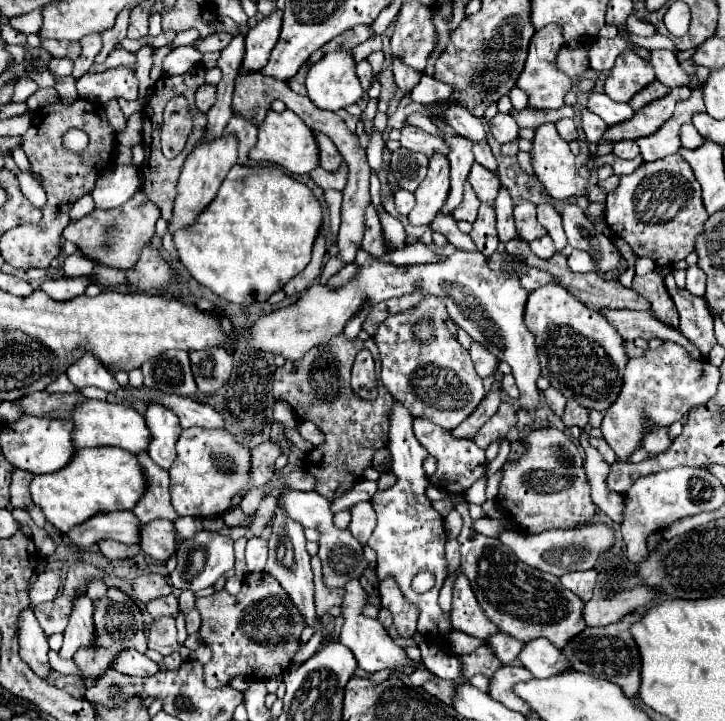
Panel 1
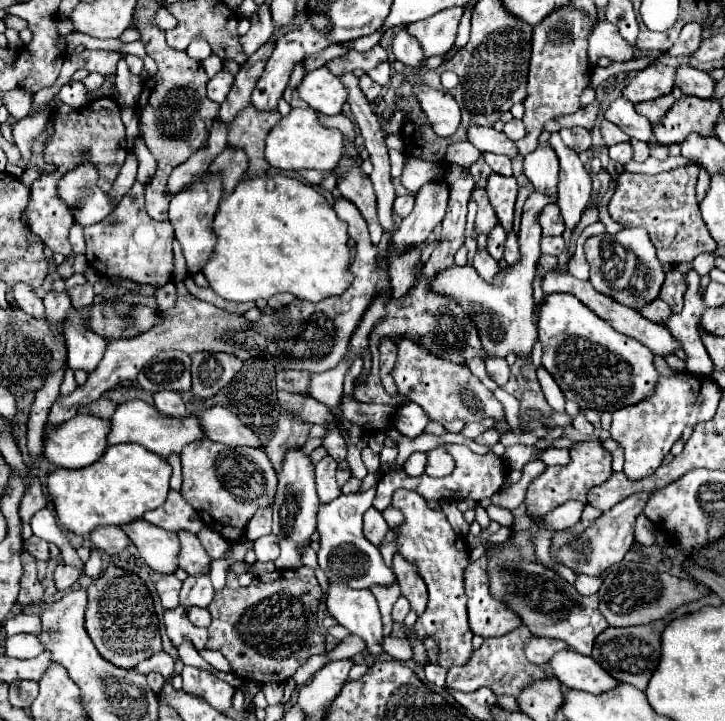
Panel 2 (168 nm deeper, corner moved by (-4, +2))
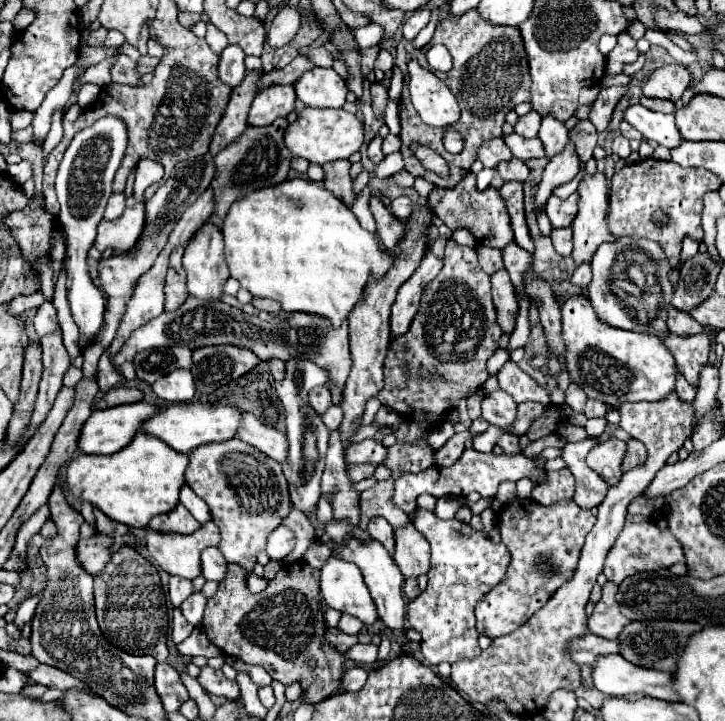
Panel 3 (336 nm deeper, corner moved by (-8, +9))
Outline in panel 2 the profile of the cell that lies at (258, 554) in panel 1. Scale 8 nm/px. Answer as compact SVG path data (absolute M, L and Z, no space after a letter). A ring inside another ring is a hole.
M269 534L269 536L261 536L255 542L255 554L259 562L273 562L279 556L279 544L277 544L277 536Z

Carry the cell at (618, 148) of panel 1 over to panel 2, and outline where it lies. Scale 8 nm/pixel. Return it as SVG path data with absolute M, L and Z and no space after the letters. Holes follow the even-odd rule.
M615 144L609 148L609 158L621 166L625 166L633 158L631 144Z

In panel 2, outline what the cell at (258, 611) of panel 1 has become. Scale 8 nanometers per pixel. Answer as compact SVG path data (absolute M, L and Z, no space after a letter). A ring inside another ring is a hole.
M297 568L297 570L273 570L253 580L251 586L243 588L237 582L237 574L227 570L227 584L223 590L215 592L213 602L209 604L211 624L209 624L209 640L205 644L207 650L219 650L233 666L235 676L241 680L255 682L285 682L289 680L299 666L313 654L325 652L325 634L321 626L317 626L317 606L323 598L323 590L313 574L313 568Z

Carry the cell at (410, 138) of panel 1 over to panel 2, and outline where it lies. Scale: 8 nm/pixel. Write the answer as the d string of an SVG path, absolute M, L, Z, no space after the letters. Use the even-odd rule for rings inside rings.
M457 142L453 146L449 146L447 150L447 162L451 164L461 164L461 166L471 166L475 164L479 158L483 156L483 152L479 152L473 144L469 142Z

